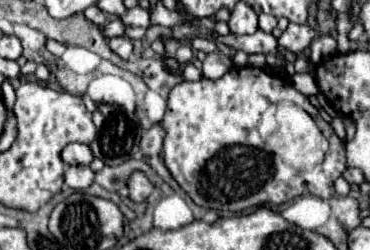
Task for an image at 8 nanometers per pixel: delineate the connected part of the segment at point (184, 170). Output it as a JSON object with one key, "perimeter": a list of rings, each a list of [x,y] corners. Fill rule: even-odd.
{"perimeter":[[[232,68],[218,80],[202,78],[198,82],[180,82],[170,90],[168,110],[162,120],[166,130],[164,162],[174,180],[186,194],[204,208],[242,212],[260,204],[284,204],[302,194],[320,198],[334,196],[334,180],[346,170],[344,142],[334,134],[332,126],[322,120],[320,112],[310,100],[292,84],[266,74],[260,68]],[[280,100],[290,100],[304,108],[326,136],[330,148],[320,168],[298,172],[284,162],[274,162],[272,154],[264,150],[258,134],[262,112]]]}

